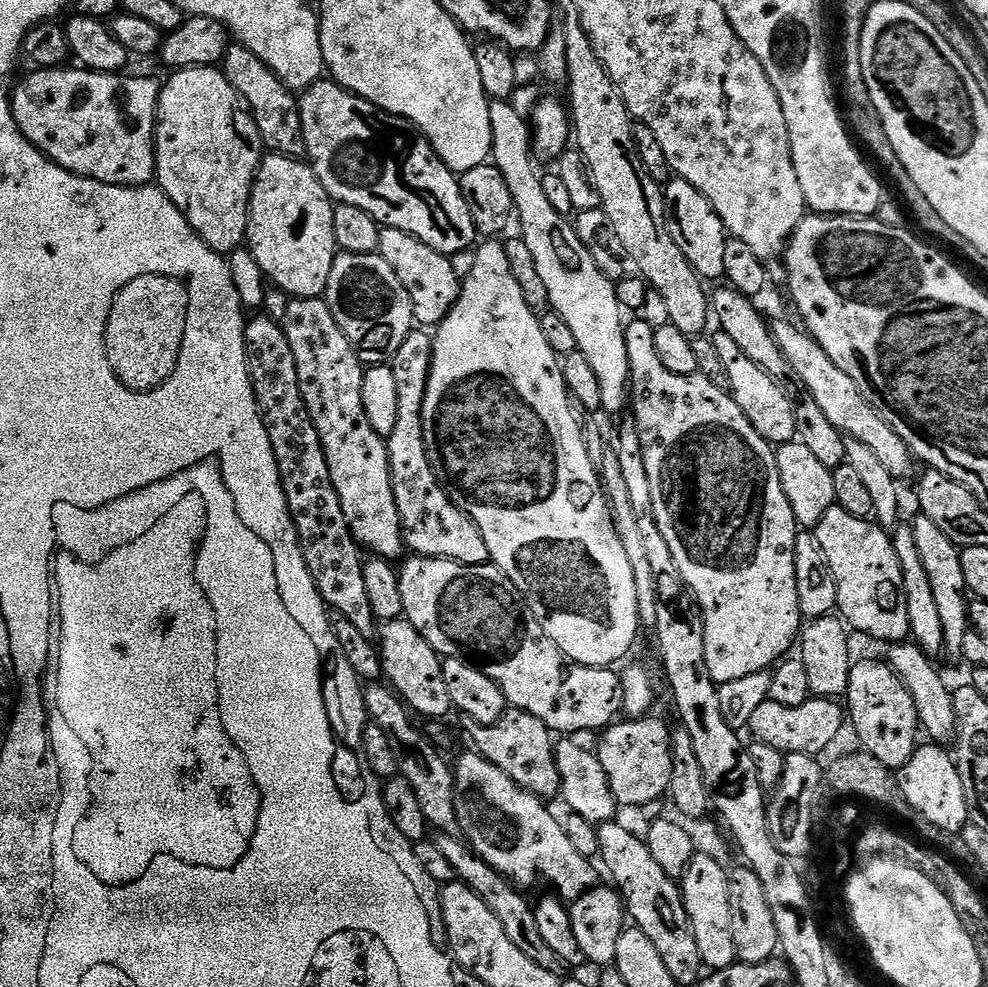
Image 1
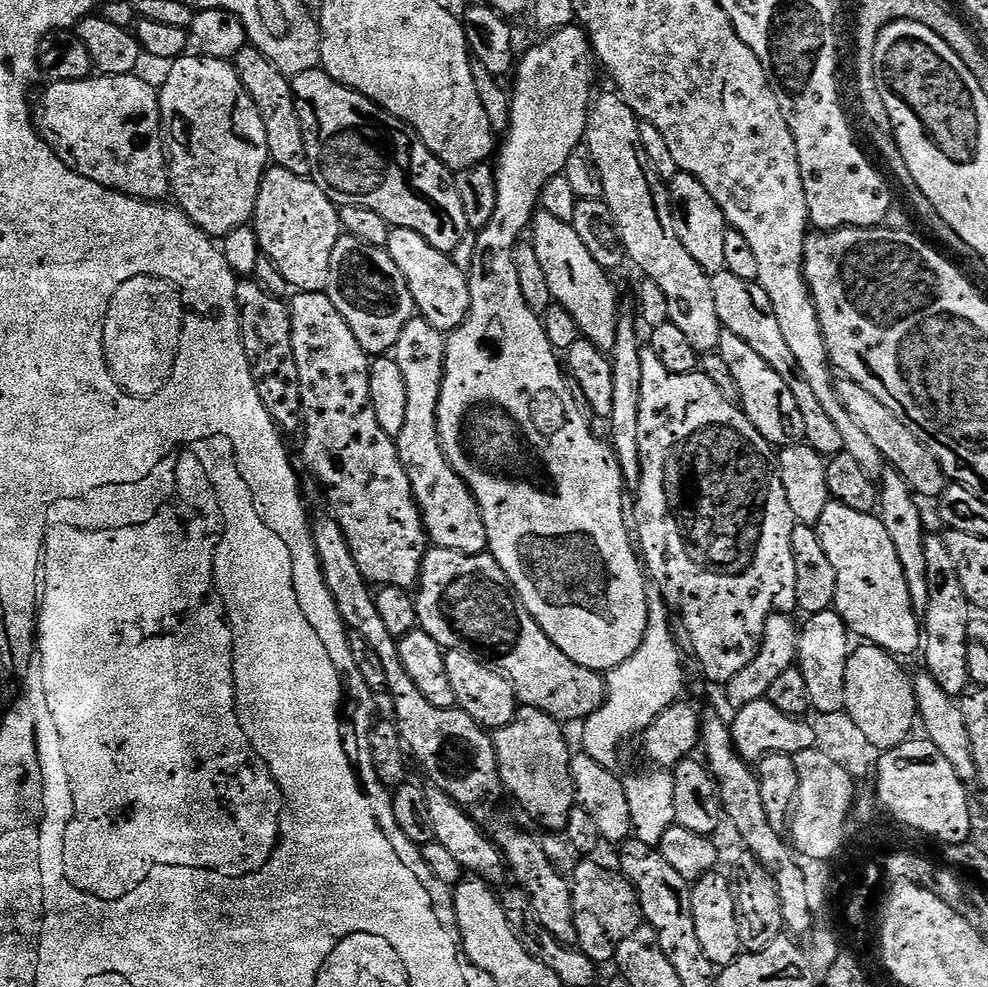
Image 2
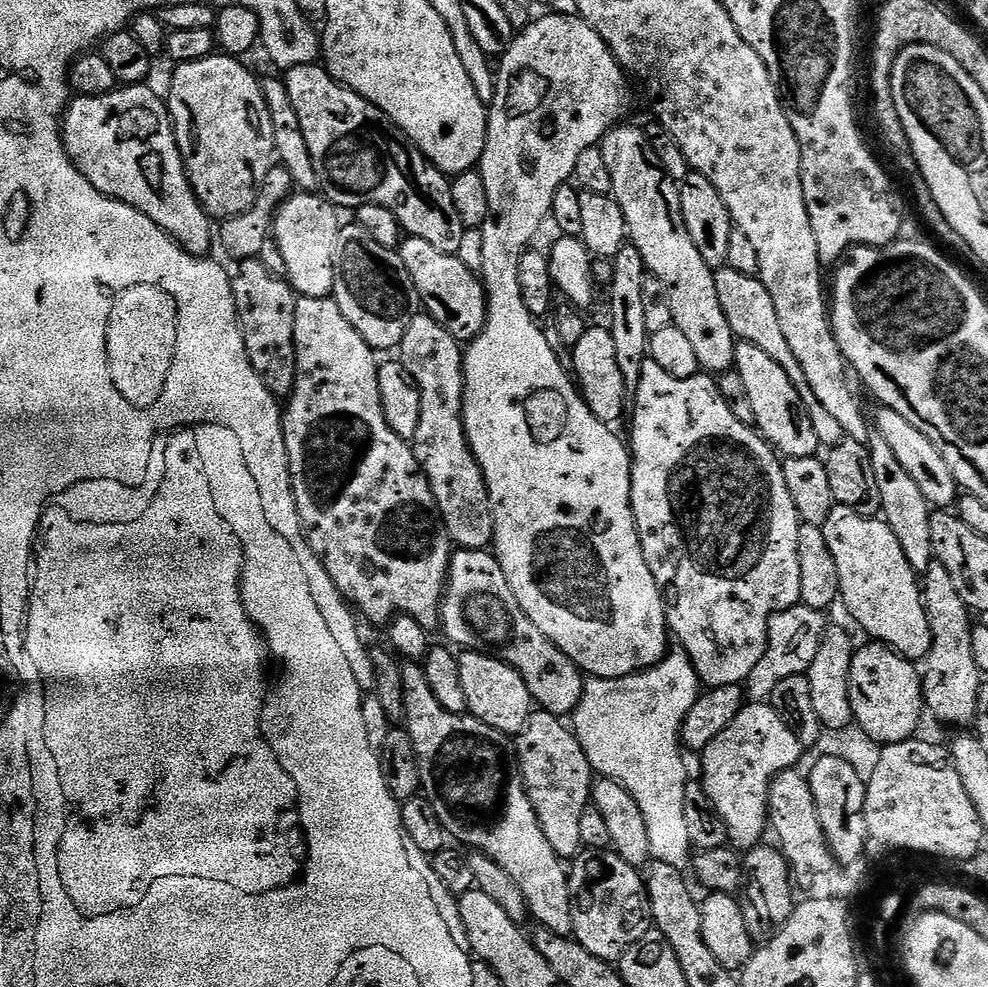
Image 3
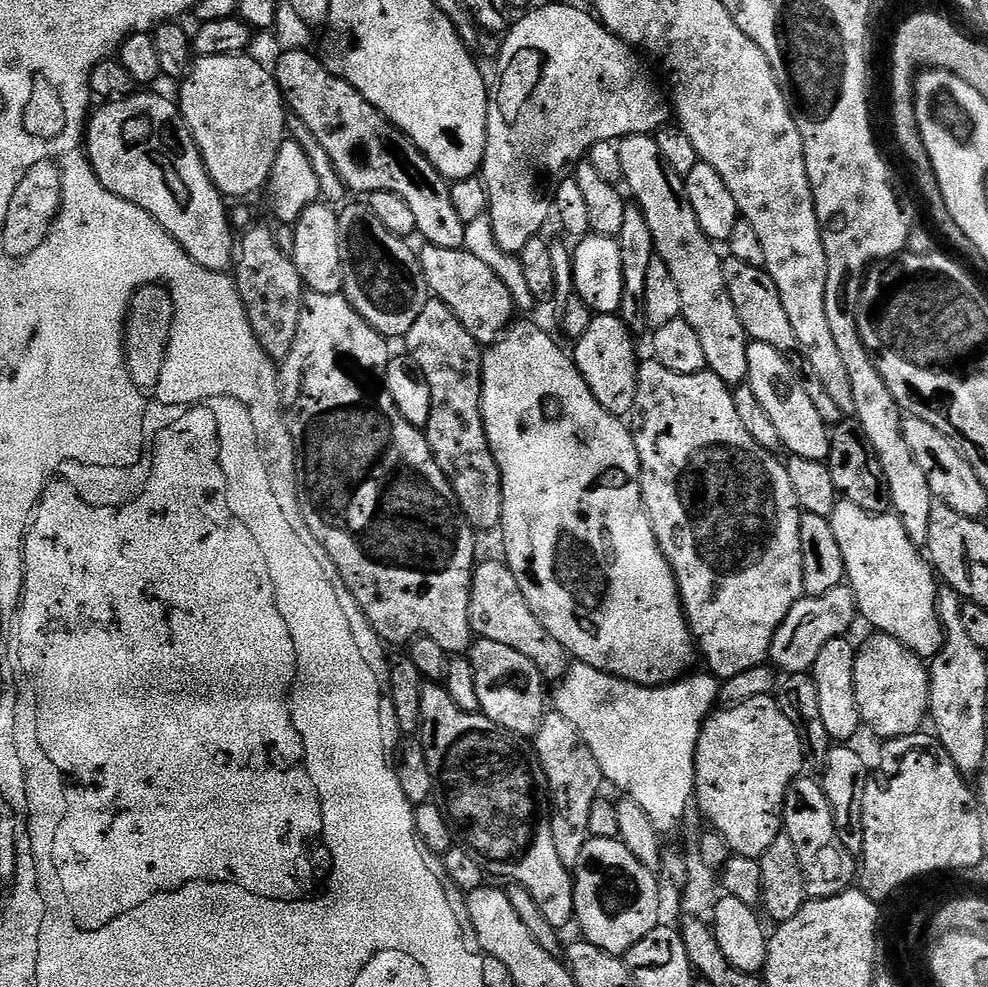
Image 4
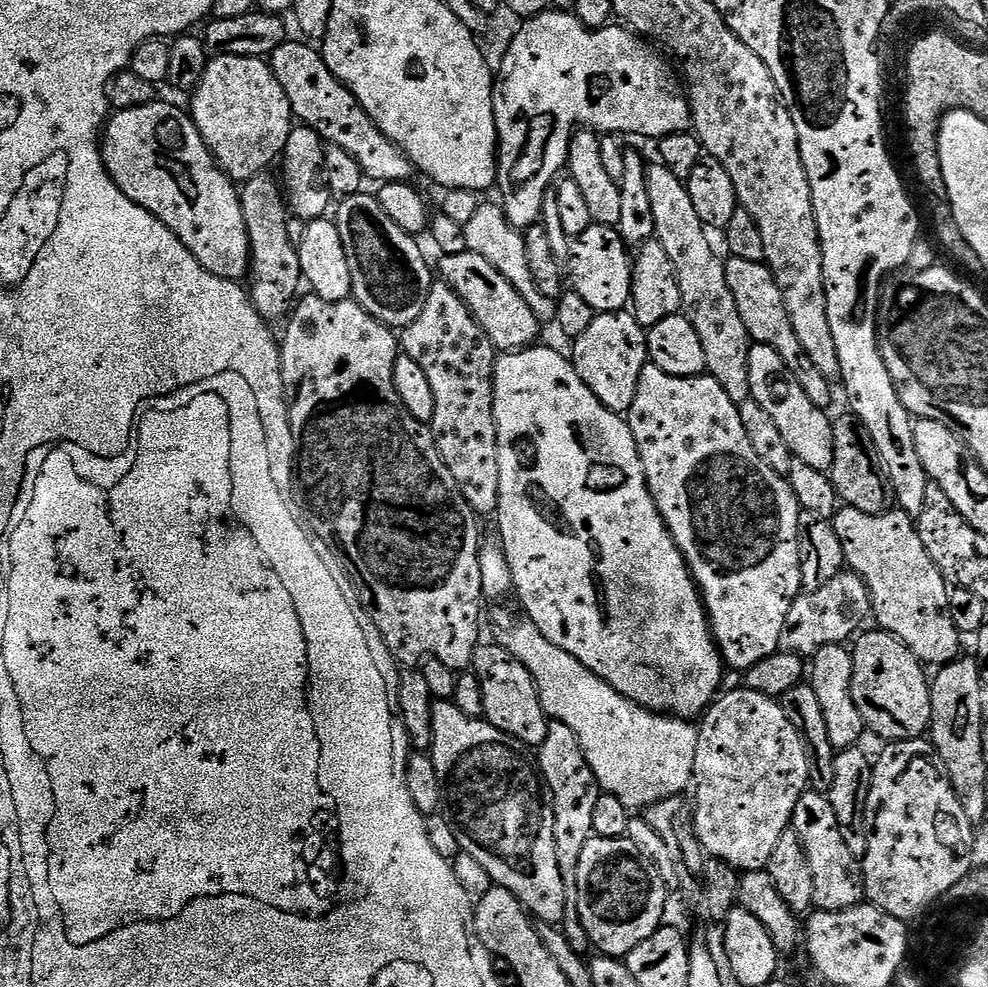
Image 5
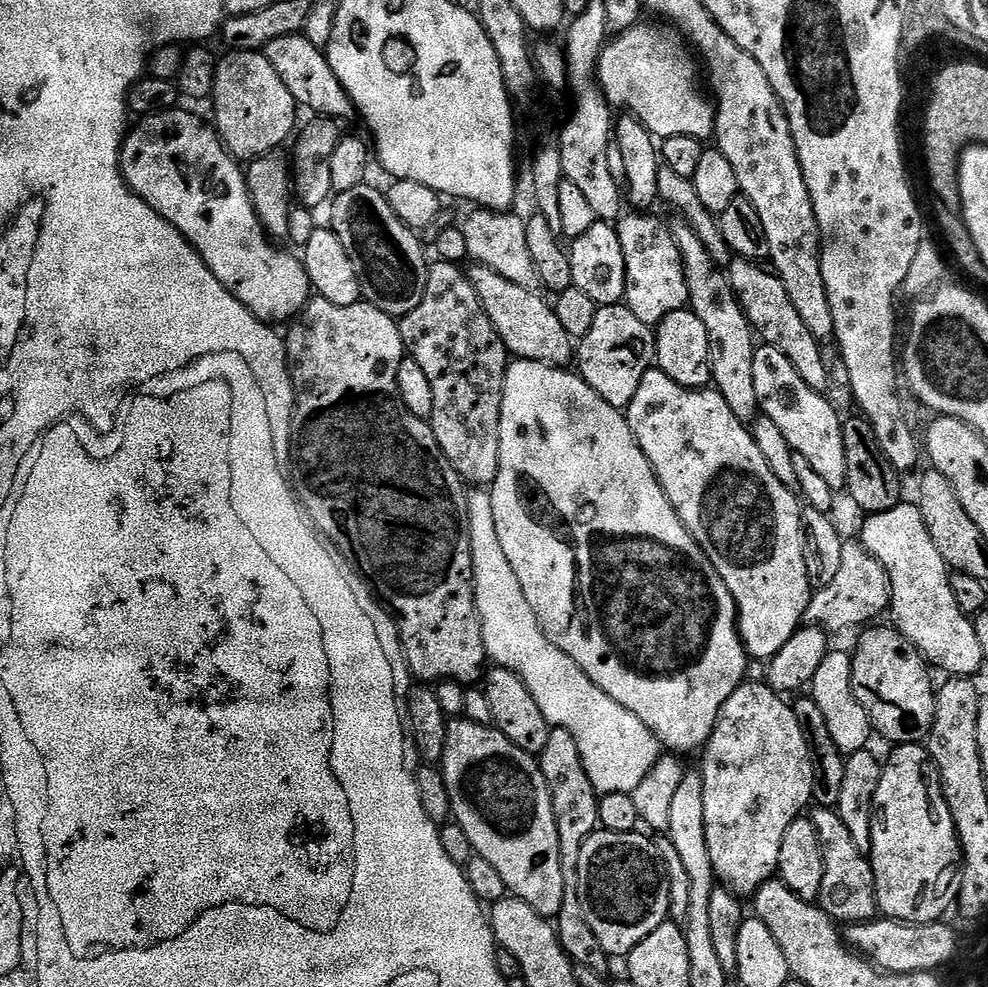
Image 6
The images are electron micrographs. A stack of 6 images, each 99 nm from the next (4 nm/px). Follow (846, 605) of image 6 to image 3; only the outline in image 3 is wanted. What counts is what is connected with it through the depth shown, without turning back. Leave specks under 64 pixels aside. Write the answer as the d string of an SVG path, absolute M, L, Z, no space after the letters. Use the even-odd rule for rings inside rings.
M799 604L786 611L776 612L768 620L767 650L763 654L762 661L758 662L758 666L754 666L746 681L746 696L749 701L767 701L771 697L774 686L778 686L778 682L807 673L818 652L821 638L827 632L826 617L824 612Z

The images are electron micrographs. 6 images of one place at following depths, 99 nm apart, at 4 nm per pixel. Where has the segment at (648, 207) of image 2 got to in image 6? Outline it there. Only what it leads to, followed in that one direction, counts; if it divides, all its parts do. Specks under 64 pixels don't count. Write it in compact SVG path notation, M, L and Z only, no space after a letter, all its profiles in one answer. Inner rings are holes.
M676 218L670 224L682 262L686 270L688 303L690 310L702 318L706 325L706 335L710 338L710 366L712 367L712 384L715 391L726 398L726 406L734 410L734 418L751 425L761 415L758 393L754 390L754 354L758 347L757 337L752 331L752 323L746 318L738 298L728 281L725 269L715 264L710 251L702 244L702 239L694 232L683 218Z

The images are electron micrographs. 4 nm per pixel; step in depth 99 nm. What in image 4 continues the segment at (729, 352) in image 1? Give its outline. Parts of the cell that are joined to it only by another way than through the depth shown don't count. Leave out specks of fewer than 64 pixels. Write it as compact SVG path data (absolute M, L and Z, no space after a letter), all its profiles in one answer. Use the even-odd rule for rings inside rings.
M749 343L746 362L748 363L748 379L746 383L752 387L758 402L766 409L766 415L774 427L778 429L781 445L793 456L827 461L830 454L830 426L818 414L814 402L810 402L810 394L806 394L804 384L795 384L788 375L792 372L792 364L785 353L774 350L774 346Z

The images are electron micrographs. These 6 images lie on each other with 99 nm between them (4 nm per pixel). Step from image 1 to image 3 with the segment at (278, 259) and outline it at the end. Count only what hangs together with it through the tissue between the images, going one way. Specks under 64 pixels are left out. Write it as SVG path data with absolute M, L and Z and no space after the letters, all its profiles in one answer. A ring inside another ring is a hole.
M308 190L289 196L276 211L274 239L285 263L284 276L300 296L329 298L337 291L336 251L342 219L336 212L337 205Z

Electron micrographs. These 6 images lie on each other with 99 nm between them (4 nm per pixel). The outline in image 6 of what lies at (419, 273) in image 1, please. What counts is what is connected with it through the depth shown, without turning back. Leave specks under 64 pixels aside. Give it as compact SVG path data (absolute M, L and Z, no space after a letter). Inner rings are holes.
M473 263L471 267L467 269L467 273L472 279L474 290L486 314L490 314L494 330L498 330L502 342L513 357L557 366L567 365L567 360L573 359L574 341L566 334L566 330L562 330L556 309L548 305L547 299L540 292L514 286L514 282L506 282L502 274L494 274L494 270L483 268L480 264Z

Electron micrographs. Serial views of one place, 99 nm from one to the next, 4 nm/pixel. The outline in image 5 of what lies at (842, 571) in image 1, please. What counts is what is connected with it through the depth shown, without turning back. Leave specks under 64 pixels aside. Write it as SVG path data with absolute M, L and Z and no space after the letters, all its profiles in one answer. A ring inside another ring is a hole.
M847 506L841 507L834 517L836 533L842 542L842 550L847 567L864 580L872 597L871 615L885 632L894 634L912 653L925 665L943 666L951 664L961 655L960 639L962 633L956 628L948 613L948 593L950 585L934 566L926 546L922 544L920 531L916 528L916 520L907 512L893 510L875 516L862 514L862 510L854 510Z

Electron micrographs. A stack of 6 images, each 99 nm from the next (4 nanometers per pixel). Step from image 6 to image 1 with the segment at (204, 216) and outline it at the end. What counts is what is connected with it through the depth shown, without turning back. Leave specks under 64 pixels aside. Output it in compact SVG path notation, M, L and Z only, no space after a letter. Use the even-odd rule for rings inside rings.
M79 66L32 70L11 93L12 113L21 134L55 164L79 176L123 188L151 185L156 175L156 101L161 85L148 76L128 75L91 73Z

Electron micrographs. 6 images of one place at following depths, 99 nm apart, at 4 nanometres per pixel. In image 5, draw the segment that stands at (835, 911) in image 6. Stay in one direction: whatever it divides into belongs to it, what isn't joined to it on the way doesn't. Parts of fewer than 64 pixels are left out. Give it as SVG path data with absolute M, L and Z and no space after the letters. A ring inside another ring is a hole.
M811 790L804 792L802 798L798 798L798 806L794 806L790 828L804 843L810 872L814 874L815 907L819 911L829 912L865 903L864 866L861 857L850 854L850 846L846 846L846 838L842 838L838 814L834 814L834 806L827 795Z

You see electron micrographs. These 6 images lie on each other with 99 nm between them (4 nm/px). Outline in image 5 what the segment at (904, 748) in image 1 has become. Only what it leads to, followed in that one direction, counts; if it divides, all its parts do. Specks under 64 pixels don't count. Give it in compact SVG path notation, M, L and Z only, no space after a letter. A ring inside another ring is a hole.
M861 631L851 645L852 697L866 728L887 742L919 740L932 727L932 690L925 665L894 634Z

